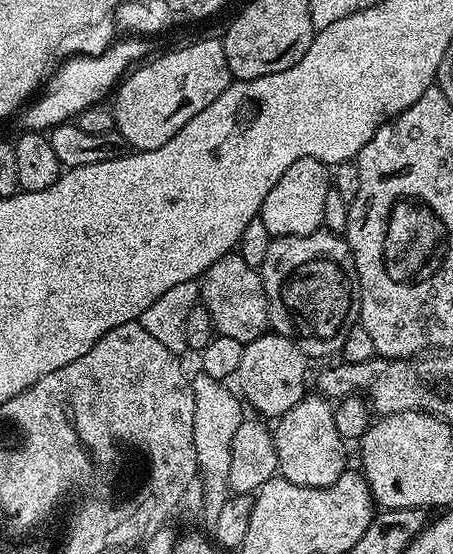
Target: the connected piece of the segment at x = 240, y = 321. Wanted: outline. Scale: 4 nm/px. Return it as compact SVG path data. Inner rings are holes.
M239 254L219 258L219 262L212 264L204 276L200 277L199 283L201 304L211 314L213 327L220 335L235 338L239 343L247 345L270 331L269 303L261 273L247 266Z

